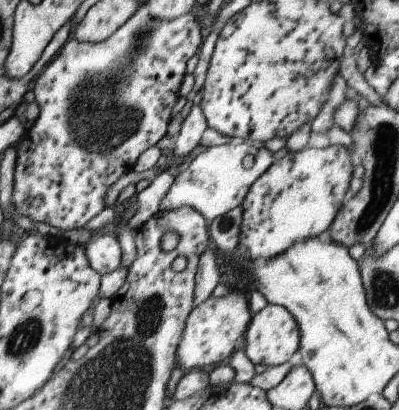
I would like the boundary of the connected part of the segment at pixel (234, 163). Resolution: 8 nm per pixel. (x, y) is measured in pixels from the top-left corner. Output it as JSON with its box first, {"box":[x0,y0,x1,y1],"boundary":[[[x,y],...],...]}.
{"box":[158,140,272,228],"boundary":[[[246,140],[198,149],[184,172],[170,183],[166,195],[158,203],[158,209],[190,207],[202,215],[208,228],[214,219],[240,206],[248,187],[264,174],[272,161],[272,154],[262,145]]]}

